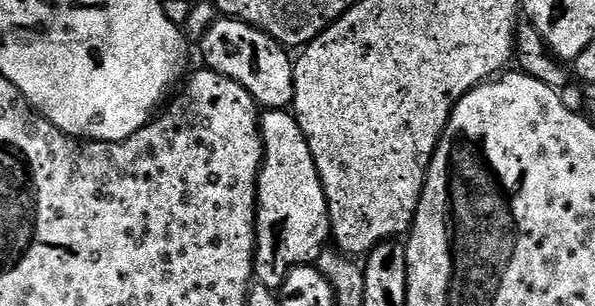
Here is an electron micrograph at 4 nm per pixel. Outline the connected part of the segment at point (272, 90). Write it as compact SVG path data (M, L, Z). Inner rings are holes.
M226 17L213 24L203 35L203 59L206 70L216 71L241 85L268 111L282 111L295 101L295 65L288 48L282 47L273 37L239 19Z

